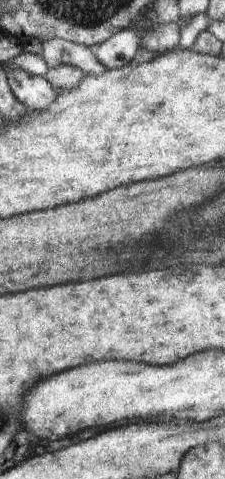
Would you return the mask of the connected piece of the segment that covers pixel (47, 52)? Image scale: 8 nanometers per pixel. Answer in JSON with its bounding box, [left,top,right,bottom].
[41,39,110,75]

